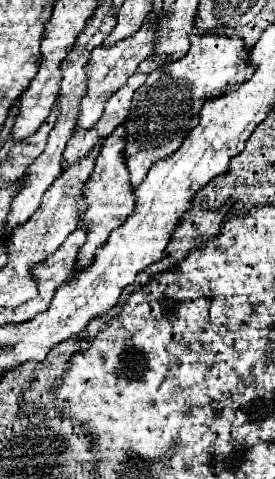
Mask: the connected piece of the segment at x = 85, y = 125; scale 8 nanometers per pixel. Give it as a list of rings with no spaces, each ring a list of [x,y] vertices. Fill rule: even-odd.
[[[141,26],[141,30],[137,30],[137,34],[109,46],[109,48],[95,48],[91,52],[91,58],[85,66],[85,74],[87,74],[87,94],[81,98],[81,104],[79,104],[79,118],[77,118],[77,124],[73,128],[73,132],[79,132],[79,130],[89,130],[95,126],[95,122],[99,120],[103,108],[105,108],[105,102],[109,100],[109,96],[119,90],[127,78],[133,74],[133,70],[137,68],[137,64],[151,56],[153,54],[153,36],[155,36],[155,26]]]

